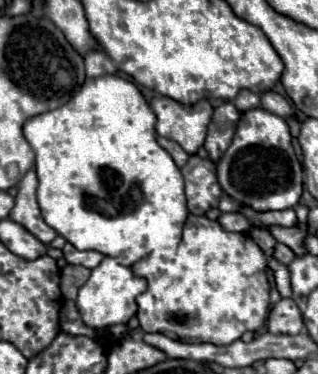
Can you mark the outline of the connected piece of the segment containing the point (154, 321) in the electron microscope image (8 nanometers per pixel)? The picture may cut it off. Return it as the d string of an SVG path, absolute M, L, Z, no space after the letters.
M190 155L188 163L182 167L184 183L186 183L186 197L190 215L184 225L184 235L178 247L174 249L158 249L146 255L144 259L132 265L134 275L146 279L148 289L142 293L138 303L138 321L142 331L146 333L162 333L170 339L186 341L186 343L214 343L214 345L228 345L242 337L246 331L258 331L264 327L266 313L270 309L270 285L266 279L266 255L260 251L258 245L246 233L230 233L224 231L216 221L210 221L204 215L210 207L216 207L222 197L222 187L216 179L216 165L210 159L200 159L198 155Z

